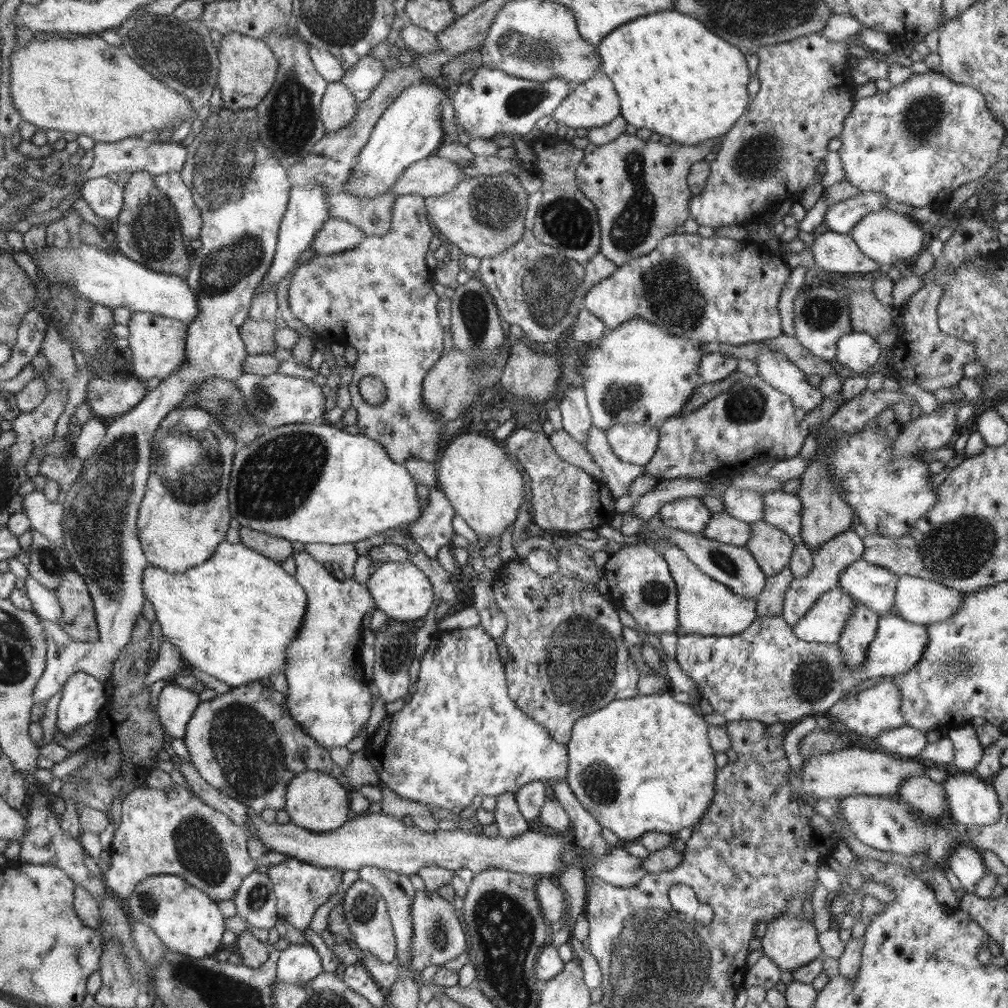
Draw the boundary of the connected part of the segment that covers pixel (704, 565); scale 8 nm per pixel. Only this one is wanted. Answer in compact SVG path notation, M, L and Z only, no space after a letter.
M666 525L662 526L662 530L650 532L647 536L651 540L672 540L672 544L676 544L676 548L680 548L688 556L688 560L696 564L706 576L728 586L740 597L746 599L757 597L764 588L767 577L754 559L754 555L746 547L724 544L712 540L702 533L692 534L674 527L666 527Z

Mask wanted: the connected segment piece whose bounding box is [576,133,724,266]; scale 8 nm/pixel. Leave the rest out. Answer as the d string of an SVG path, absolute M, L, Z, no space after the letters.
M622 133L608 144L589 143L583 149L584 156L576 171L576 184L586 198L596 205L598 224L601 227L599 252L620 266L638 256L647 255L656 248L658 241L666 236L674 235L676 228L682 226L684 221L690 218L688 204L693 196L687 181L690 167L702 161L716 144L720 144L722 138L724 136L718 136L714 140L706 140L696 146L688 146L675 141L663 145L660 141L651 141L650 138L643 140L636 135Z

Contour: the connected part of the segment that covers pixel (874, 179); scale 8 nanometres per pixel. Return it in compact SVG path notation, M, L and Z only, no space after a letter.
M928 70L922 74L913 73L906 82L886 92L878 91L874 96L856 101L838 136L842 141L838 154L845 171L844 180L860 191L882 191L888 200L924 208L948 200L954 189L962 184L996 170L1000 163L998 149L1006 141L1006 129L994 118L980 91Z

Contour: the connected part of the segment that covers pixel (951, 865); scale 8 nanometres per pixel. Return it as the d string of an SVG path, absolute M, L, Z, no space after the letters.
M960 845L950 856L947 868L954 872L961 887L970 894L976 890L976 884L982 880L982 876L989 872L978 851Z

